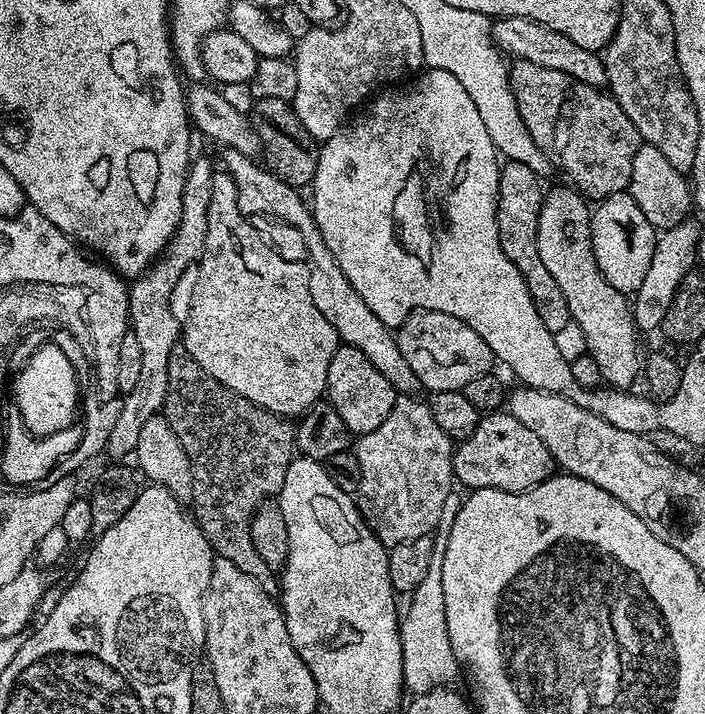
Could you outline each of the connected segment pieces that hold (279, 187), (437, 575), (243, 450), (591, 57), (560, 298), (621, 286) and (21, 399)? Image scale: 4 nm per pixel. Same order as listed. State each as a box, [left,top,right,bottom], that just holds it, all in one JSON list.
[[223,150,421,394],[400,554,458,693],[162,346,296,597],[492,16,608,89],[496,160,572,334],[591,191,658,294],[13,342,80,438]]

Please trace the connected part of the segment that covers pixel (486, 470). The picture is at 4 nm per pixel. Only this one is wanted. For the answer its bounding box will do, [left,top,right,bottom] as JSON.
[452,410,554,492]

